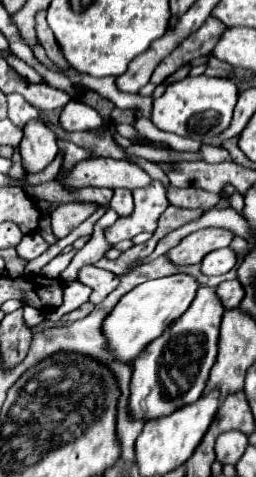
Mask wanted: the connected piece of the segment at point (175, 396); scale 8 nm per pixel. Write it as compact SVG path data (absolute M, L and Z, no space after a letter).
M198 287L188 311L132 361L134 371L130 381L130 415L138 415L142 421L166 417L178 407L194 403L202 395L218 353L218 329L222 313L224 307L216 291L212 287Z

